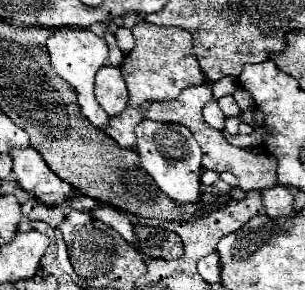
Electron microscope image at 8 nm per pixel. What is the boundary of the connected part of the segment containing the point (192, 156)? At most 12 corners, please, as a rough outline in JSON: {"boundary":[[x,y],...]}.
{"boundary":[[142,120],[142,168],[176,204],[200,202],[202,150],[182,124]]}

